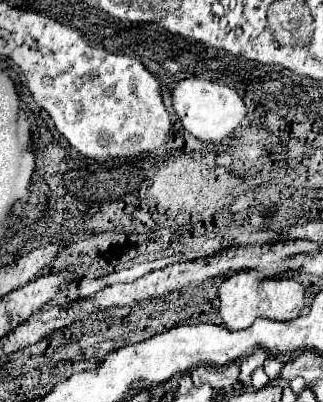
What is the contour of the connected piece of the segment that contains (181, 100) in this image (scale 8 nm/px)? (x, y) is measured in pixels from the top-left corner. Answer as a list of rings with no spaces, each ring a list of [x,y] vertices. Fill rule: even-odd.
[[[184,79],[172,89],[172,107],[186,131],[202,141],[222,141],[226,139],[246,117],[246,107],[242,97],[226,87],[208,79]]]

